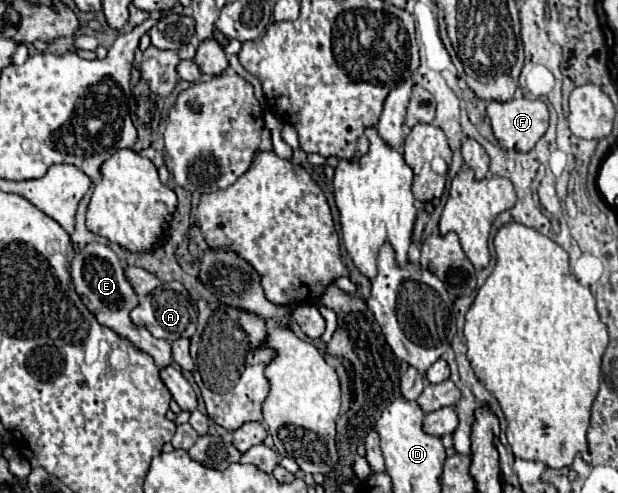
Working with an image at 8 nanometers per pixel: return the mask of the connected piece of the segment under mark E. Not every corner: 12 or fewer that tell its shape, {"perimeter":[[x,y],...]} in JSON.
{"perimeter":[[107,244],[75,248],[75,292],[101,326],[147,352],[157,368],[171,344],[133,326],[139,304]]}

